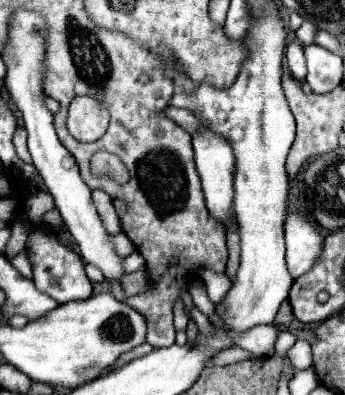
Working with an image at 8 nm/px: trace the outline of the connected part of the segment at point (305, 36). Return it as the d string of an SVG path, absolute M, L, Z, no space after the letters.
M304 21L304 23L300 25L300 29L296 31L296 37L298 37L298 41L300 41L302 45L312 45L316 31L318 31L318 29L316 29L312 23Z

